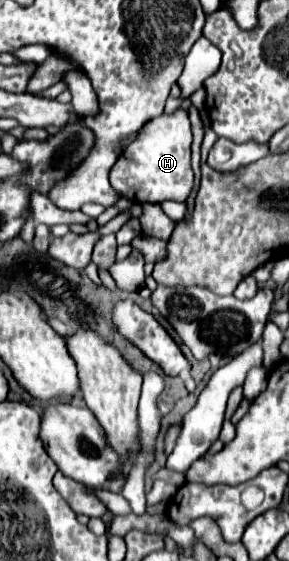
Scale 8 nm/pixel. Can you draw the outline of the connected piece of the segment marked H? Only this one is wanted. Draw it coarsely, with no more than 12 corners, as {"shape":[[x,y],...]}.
{"shape":[[184,109],[146,123],[110,171],[136,203],[192,191]]}

